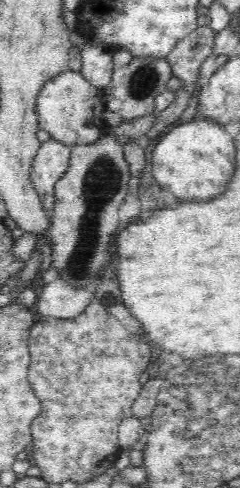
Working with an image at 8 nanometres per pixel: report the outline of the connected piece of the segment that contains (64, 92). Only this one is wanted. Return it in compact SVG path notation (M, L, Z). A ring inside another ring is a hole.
M70 68L48 80L35 99L38 128L46 130L52 139L68 146L89 145L108 136L110 129L102 117L106 109L100 89L90 84L81 72Z

